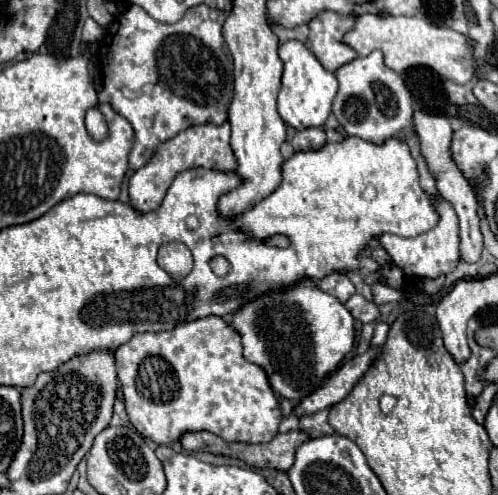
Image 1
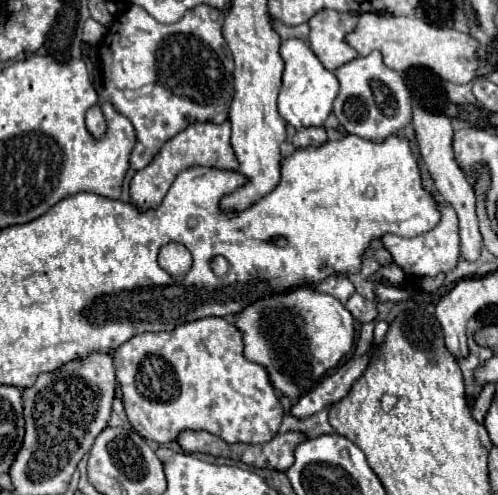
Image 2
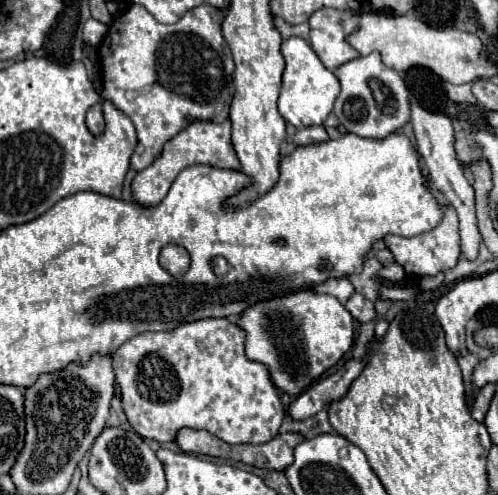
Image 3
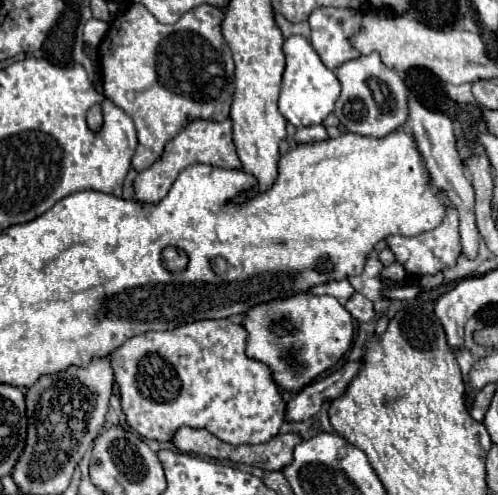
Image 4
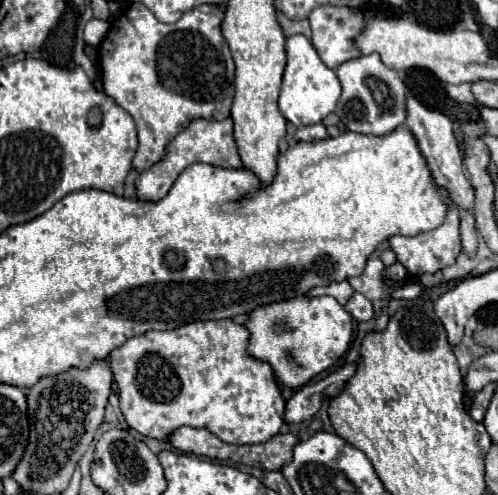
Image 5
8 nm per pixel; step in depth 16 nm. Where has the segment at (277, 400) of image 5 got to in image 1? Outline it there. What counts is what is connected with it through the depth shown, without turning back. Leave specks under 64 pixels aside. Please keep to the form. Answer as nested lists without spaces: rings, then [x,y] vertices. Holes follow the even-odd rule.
[[[218,316],[184,322],[168,332],[136,334],[122,344],[114,356],[130,422],[144,438],[156,444],[172,444],[178,442],[182,434],[200,430],[218,434],[228,442],[248,444],[270,442],[278,434],[278,424],[282,420],[278,396],[272,392],[264,370],[244,360],[240,336]]]

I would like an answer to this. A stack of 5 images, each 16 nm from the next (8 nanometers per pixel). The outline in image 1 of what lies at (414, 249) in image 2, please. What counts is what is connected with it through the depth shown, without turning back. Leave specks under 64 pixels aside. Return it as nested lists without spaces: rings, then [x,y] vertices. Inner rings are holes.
[[[412,128],[410,134],[404,134],[402,140],[410,146],[410,152],[418,164],[418,172],[420,172],[420,184],[424,188],[424,192],[430,196],[432,204],[434,204],[434,210],[438,212],[438,224],[430,230],[430,232],[424,232],[424,234],[418,234],[414,238],[400,238],[400,236],[394,236],[394,234],[382,234],[378,236],[382,248],[388,252],[390,256],[390,262],[394,266],[398,266],[404,276],[408,278],[438,278],[440,274],[450,274],[456,270],[460,259],[459,245],[460,238],[458,233],[458,216],[456,216],[456,210],[452,208],[450,202],[442,200],[438,190],[436,190],[436,178],[432,176],[432,172],[428,172],[428,166],[426,166],[426,160],[420,152],[420,142],[416,140],[416,130]]]

